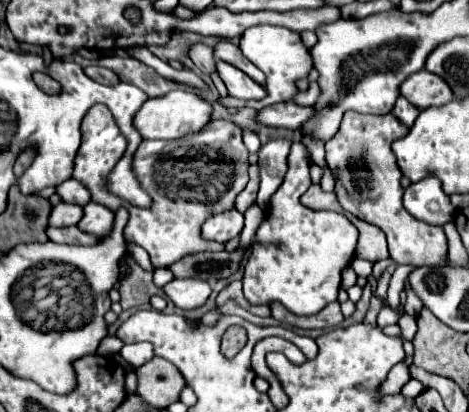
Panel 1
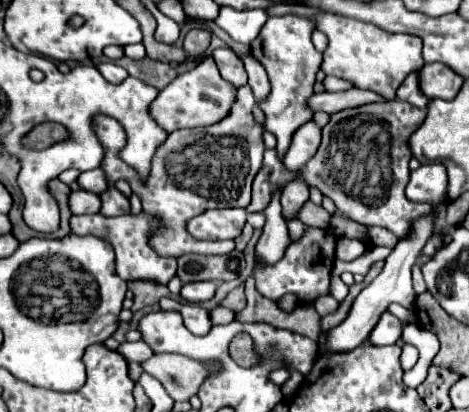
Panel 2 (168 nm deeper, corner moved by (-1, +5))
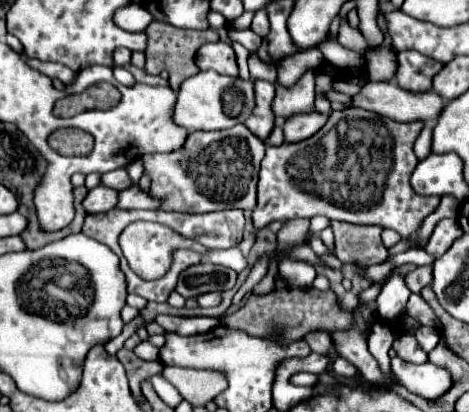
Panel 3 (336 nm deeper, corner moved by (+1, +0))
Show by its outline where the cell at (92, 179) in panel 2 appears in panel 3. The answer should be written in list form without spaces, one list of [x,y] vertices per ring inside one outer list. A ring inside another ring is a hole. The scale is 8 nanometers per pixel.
[[[116,169],[116,171],[110,171],[110,173],[104,173],[100,177],[100,185],[104,187],[110,187],[110,189],[116,189],[116,191],[122,191],[126,187],[130,187],[130,177],[126,173],[126,169]]]

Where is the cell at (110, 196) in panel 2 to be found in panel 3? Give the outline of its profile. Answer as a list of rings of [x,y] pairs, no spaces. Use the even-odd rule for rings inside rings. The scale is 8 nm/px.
[[[128,187],[124,191],[118,193],[118,209],[158,209],[158,205],[154,205],[154,201],[150,201],[150,197],[146,193],[142,193],[138,187]]]

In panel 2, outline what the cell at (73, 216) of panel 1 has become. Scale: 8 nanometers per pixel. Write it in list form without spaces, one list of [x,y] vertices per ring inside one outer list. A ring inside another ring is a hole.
[[[84,190],[70,194],[72,214],[96,214],[96,212],[100,212],[100,206],[102,206],[100,194],[84,192]]]

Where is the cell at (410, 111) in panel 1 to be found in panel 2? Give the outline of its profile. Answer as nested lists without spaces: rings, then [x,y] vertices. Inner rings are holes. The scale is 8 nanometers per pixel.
[[[418,70],[416,72],[410,72],[408,78],[402,82],[402,86],[398,88],[398,94],[396,94],[398,100],[404,100],[404,102],[410,102],[412,106],[416,108],[422,108],[426,110],[428,106],[428,98],[420,92],[420,82],[418,82]]]

